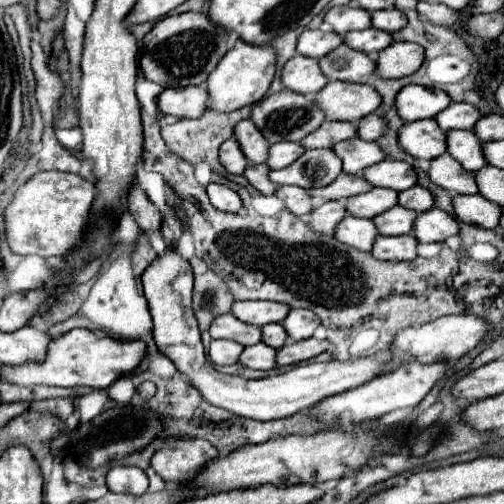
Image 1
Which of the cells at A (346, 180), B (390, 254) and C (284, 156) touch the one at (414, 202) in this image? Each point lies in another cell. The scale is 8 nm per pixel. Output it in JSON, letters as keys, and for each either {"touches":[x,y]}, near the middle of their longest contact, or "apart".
{"A":"apart","B":"apart","C":"apart"}

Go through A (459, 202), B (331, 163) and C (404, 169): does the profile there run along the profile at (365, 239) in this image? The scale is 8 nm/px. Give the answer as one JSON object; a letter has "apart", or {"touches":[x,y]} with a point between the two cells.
{"A":"apart","B":"apart","C":"apart"}

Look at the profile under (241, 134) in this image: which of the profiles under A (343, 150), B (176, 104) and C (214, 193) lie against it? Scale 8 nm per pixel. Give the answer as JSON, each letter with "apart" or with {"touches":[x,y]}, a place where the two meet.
{"A":"apart","B":"apart","C":"apart"}

